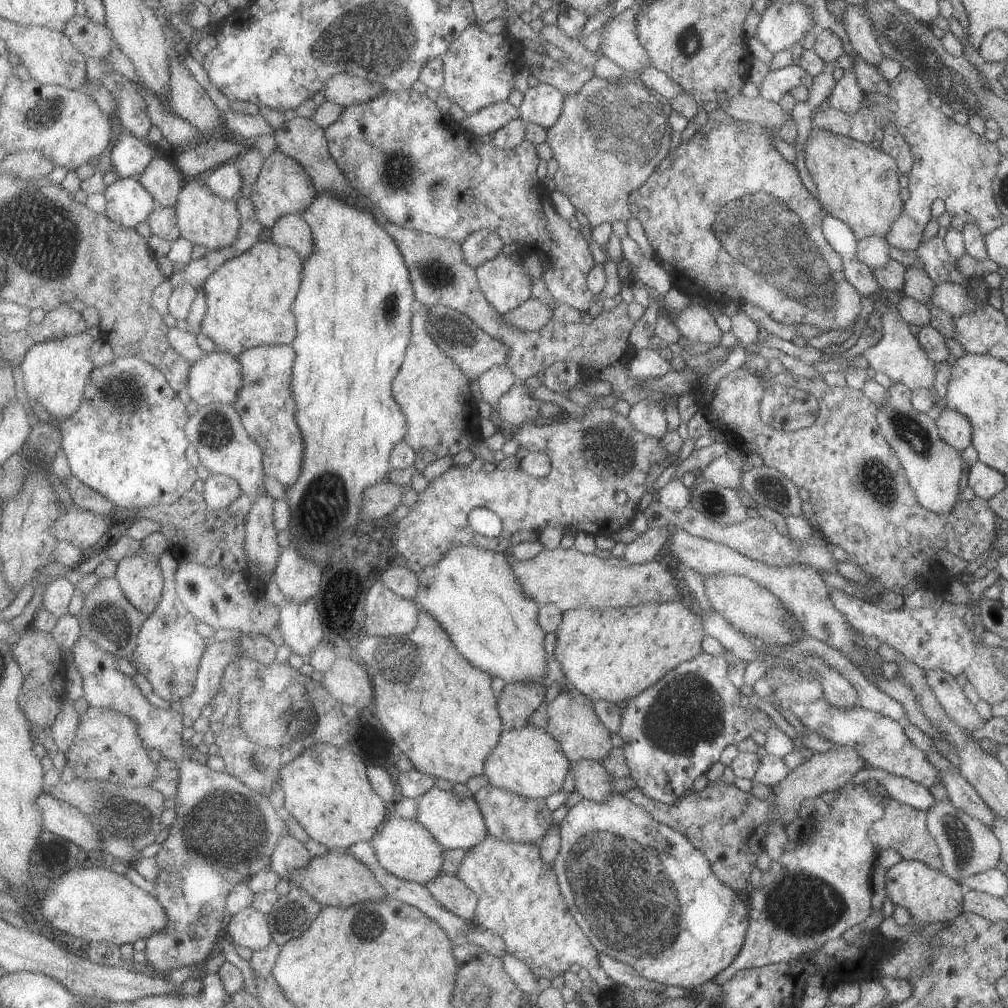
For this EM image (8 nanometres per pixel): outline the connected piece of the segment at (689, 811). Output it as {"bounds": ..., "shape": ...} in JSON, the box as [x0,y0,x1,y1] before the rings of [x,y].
{"bounds":[624,745,865,896],"shape":[[[840,745],[834,751],[813,753],[801,765],[790,772],[773,786],[774,802],[760,800],[751,792],[738,789],[734,784],[716,779],[710,781],[702,791],[692,790],[671,805],[660,803],[647,797],[640,789],[624,792],[634,804],[645,808],[658,822],[680,831],[710,861],[716,876],[740,896],[746,896],[751,889],[750,872],[756,865],[758,854],[765,850],[765,838],[769,825],[777,821],[786,828],[799,817],[800,809],[807,800],[820,797],[824,791],[835,792],[863,768],[865,760],[857,749]]]}

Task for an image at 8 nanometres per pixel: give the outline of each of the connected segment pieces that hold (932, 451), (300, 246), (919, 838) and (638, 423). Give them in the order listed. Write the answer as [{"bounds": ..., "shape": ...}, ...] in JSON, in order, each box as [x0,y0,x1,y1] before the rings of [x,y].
[{"bounds":[876,383,965,514],"shape":[[[894,383],[886,390],[885,401],[878,405],[876,415],[884,438],[900,460],[919,503],[936,514],[950,512],[959,500],[960,484],[958,482],[962,478],[965,464],[961,452],[942,440],[932,414],[918,412],[913,407],[912,391],[907,386]]]},{"bounds":[273,215,315,260],"shape":[[[284,215],[273,228],[273,241],[283,247],[295,248],[306,260],[315,253],[312,226],[301,215]]]},{"bounds":[863,779,943,871],"shape":[[[868,779],[863,784],[867,791],[878,801],[883,802],[884,816],[875,820],[869,826],[869,837],[875,849],[894,849],[907,861],[920,861],[935,871],[940,871],[943,867],[942,857],[936,841],[927,827],[927,812],[912,808],[911,806],[898,802],[892,798],[876,779]]]},{"bounds":[628,399,668,440],"shape":[[[642,399],[631,407],[628,418],[640,432],[656,440],[660,440],[668,432],[664,409],[652,399]]]}]

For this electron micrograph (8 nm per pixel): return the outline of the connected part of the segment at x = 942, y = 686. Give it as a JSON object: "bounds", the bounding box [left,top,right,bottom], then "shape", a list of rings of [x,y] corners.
{"bounds":[926,669,985,732],"shape":[[[933,669],[926,671],[927,683],[932,687],[938,702],[945,708],[946,714],[960,728],[968,732],[984,726],[985,720],[976,711],[975,704],[966,698],[956,677],[947,672]]]}

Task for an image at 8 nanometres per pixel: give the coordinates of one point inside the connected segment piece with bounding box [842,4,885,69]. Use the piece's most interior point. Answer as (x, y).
(857, 23)

